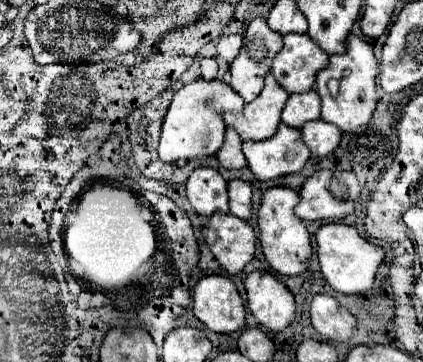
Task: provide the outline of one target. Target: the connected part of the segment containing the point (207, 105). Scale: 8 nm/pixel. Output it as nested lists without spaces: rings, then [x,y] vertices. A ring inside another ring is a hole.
[[[194,80],[182,86],[166,112],[162,134],[160,134],[160,146],[158,154],[164,162],[178,162],[178,160],[190,160],[190,158],[208,158],[214,156],[222,142],[224,142],[224,130],[226,124],[222,120],[222,114],[226,110],[242,110],[244,100],[222,80]]]

